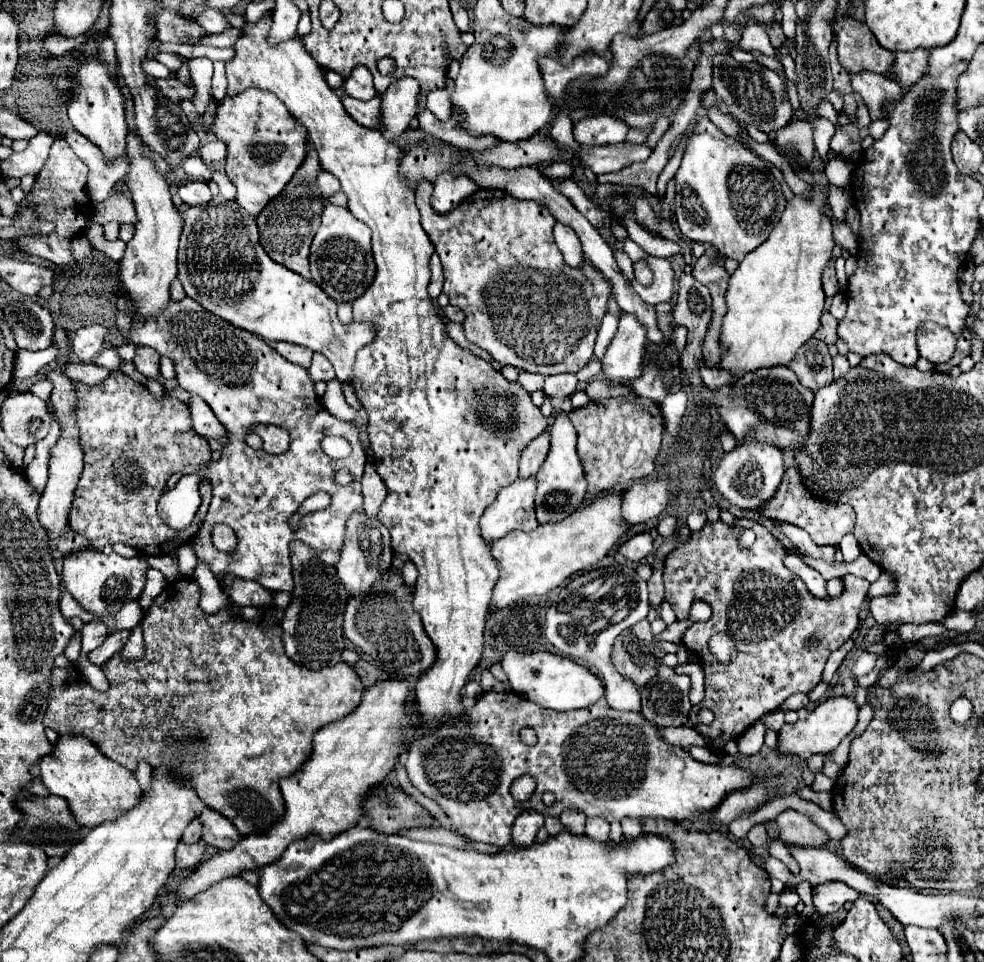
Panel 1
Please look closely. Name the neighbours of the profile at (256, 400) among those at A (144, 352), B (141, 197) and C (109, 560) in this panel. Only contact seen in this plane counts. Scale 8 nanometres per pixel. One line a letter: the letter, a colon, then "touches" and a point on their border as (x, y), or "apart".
A: touches (151, 347)
B: touches (152, 317)
C: apart

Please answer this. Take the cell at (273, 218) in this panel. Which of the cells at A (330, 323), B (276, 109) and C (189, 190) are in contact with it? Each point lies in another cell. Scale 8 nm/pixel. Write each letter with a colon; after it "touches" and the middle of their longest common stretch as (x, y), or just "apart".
A: touches (271, 257)
B: touches (286, 183)
C: apart

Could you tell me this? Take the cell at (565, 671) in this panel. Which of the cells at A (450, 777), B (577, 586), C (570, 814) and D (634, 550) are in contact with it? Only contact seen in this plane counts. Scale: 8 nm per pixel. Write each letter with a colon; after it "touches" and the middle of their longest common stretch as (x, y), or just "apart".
A: touches (551, 708)
B: touches (574, 661)
C: apart
D: apart

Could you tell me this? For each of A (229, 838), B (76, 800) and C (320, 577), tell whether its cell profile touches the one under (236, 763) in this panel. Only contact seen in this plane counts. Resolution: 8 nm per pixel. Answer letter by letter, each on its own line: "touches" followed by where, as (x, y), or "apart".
A: touches (226, 818)
B: touches (99, 749)
C: touches (298, 663)

